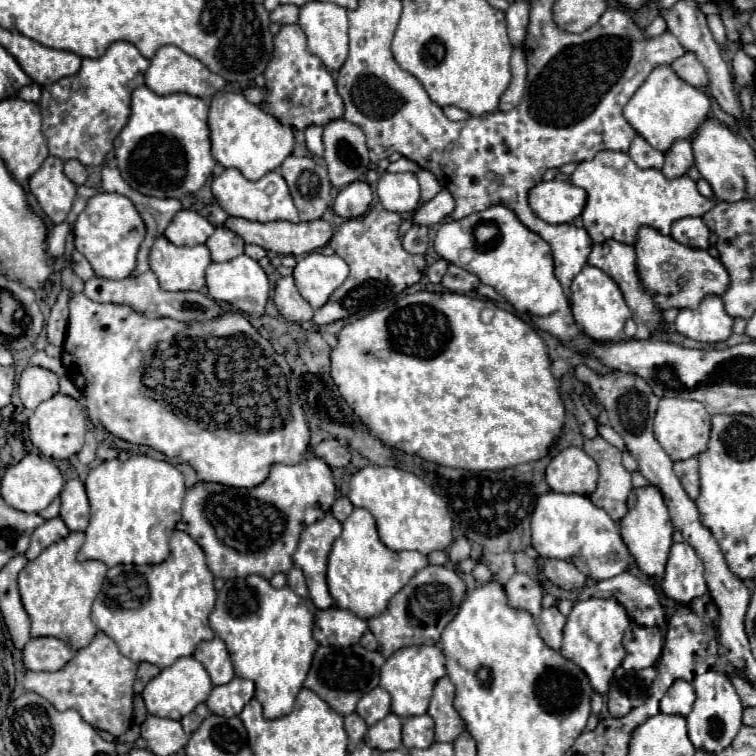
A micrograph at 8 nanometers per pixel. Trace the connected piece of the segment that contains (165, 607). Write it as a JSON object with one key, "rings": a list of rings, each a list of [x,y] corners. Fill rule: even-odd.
{"rings":[[[179,530],[173,532],[169,546],[171,554],[161,564],[121,564],[109,568],[91,614],[97,628],[115,640],[123,656],[135,662],[151,662],[159,668],[191,656],[199,642],[215,636],[207,618],[215,606],[217,592],[203,550],[187,532]]]}

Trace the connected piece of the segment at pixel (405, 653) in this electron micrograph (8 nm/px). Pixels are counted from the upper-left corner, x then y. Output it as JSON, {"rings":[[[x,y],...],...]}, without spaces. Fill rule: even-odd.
{"rings":[[[423,644],[423,646],[405,646],[393,652],[383,668],[381,668],[381,688],[391,694],[391,708],[397,716],[415,716],[415,714],[425,714],[433,686],[439,678],[445,676],[443,668],[443,652],[439,646]]]}

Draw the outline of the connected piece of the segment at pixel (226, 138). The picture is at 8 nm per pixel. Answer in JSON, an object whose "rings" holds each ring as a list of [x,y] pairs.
{"rings":[[[217,92],[211,98],[207,124],[213,158],[225,168],[237,168],[247,180],[259,180],[267,172],[279,168],[295,144],[291,126],[281,124],[277,118],[251,104],[241,92]]]}

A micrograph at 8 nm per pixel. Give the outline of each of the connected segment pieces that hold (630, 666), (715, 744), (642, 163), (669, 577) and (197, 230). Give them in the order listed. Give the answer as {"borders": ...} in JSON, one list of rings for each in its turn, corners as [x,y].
{"borders":[[[[631,622],[623,636],[623,648],[627,652],[621,664],[625,670],[643,670],[655,666],[663,648],[663,632],[659,628],[643,628]]],[[[709,670],[703,676],[695,676],[693,688],[695,688],[697,700],[693,704],[693,710],[687,714],[689,738],[691,738],[693,746],[699,750],[721,752],[723,748],[727,748],[733,742],[733,738],[737,736],[737,732],[743,724],[741,722],[741,714],[743,714],[741,700],[737,696],[733,684],[729,682],[729,678],[715,670]]],[[[637,136],[631,142],[629,148],[629,156],[631,160],[639,166],[639,168],[661,168],[663,166],[663,152],[655,150],[651,144],[647,144],[647,140],[643,140],[641,136]]],[[[687,542],[671,546],[663,576],[663,592],[681,604],[689,604],[693,598],[707,592],[703,562]]],[[[183,210],[175,214],[175,220],[167,226],[165,238],[175,246],[197,246],[205,244],[205,240],[215,232],[215,226],[199,216],[197,212]]]]}

